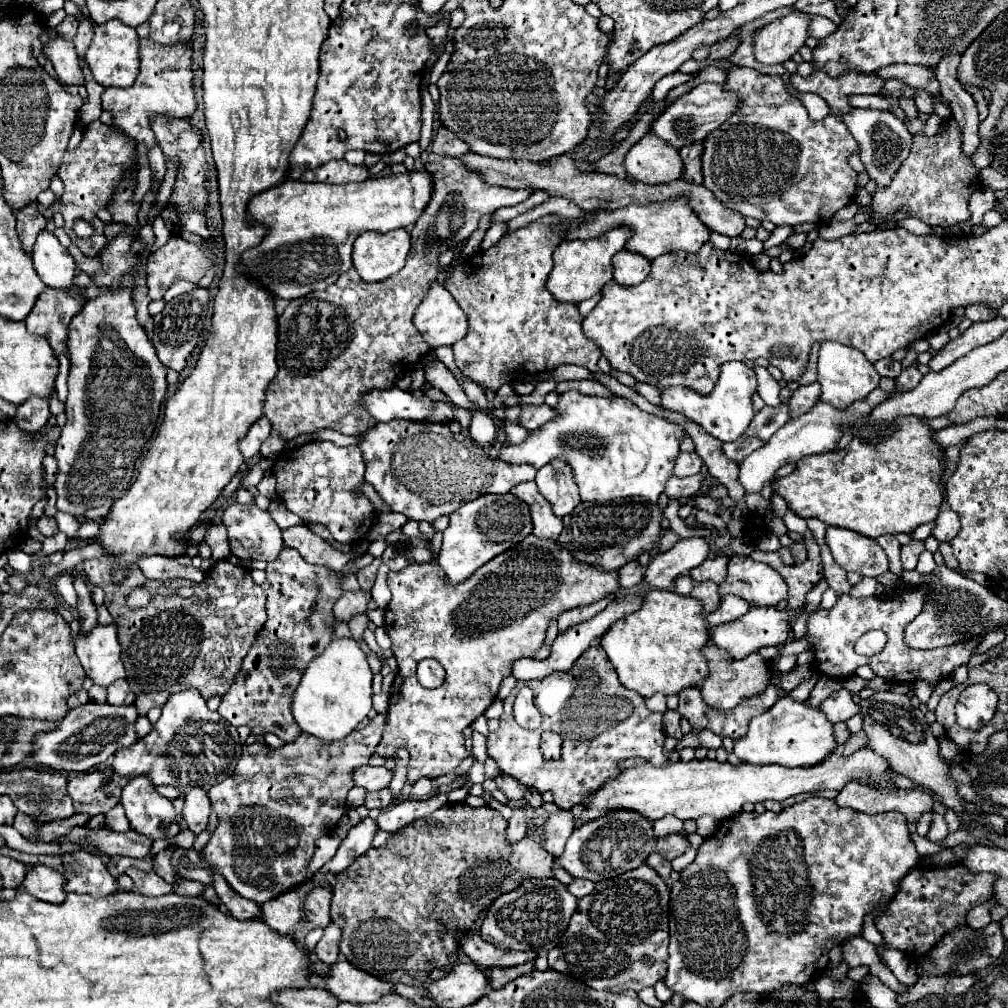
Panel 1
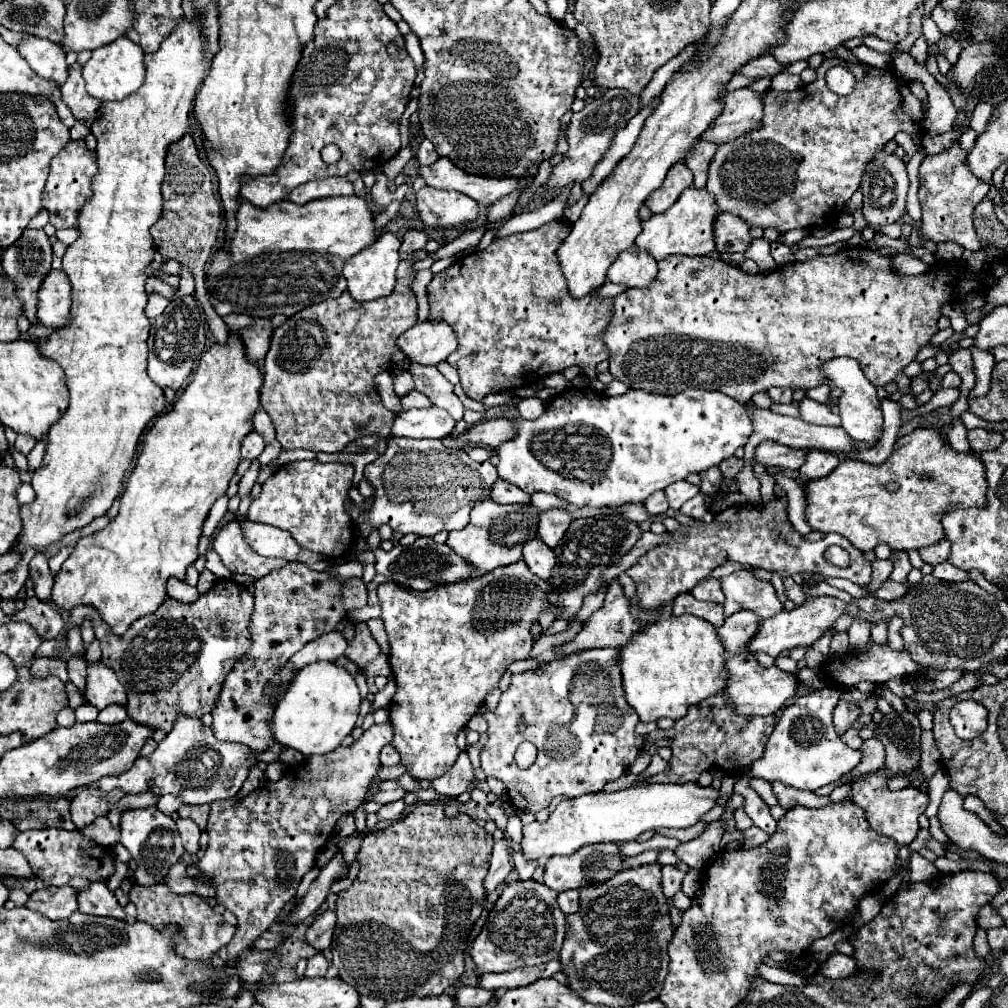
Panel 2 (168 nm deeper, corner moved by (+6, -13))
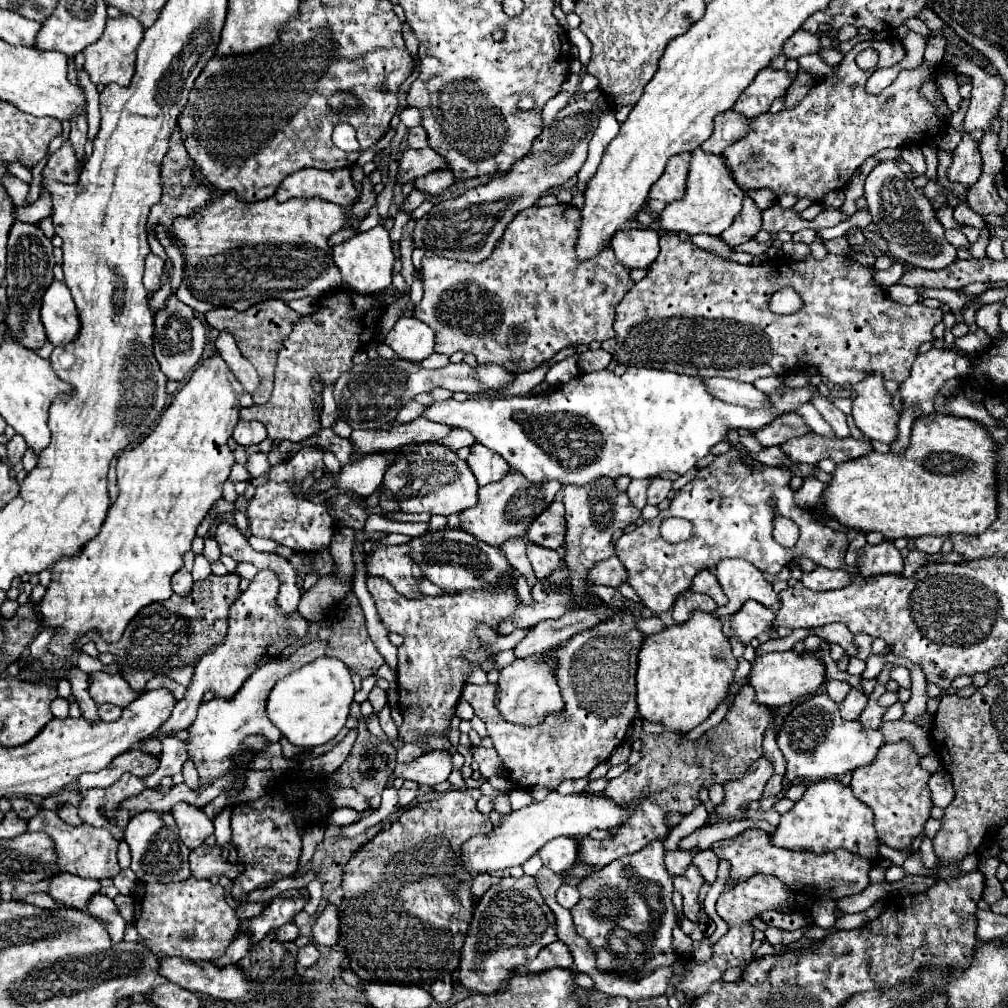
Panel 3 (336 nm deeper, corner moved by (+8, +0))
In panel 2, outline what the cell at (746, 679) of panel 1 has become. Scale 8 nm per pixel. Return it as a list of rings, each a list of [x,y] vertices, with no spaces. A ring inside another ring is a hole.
[[[746,651],[736,653],[732,659],[728,659],[726,669],[730,677],[722,689],[722,695],[724,699],[732,701],[736,713],[740,715],[772,715],[786,705],[786,701],[796,693],[796,687],[798,687],[798,681],[792,673],[786,673],[778,667],[764,669],[756,661],[756,657]]]

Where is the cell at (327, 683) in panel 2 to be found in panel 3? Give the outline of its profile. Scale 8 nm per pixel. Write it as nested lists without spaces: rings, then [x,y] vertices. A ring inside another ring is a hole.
[[[324,656],[282,678],[268,696],[266,712],[270,722],[282,732],[284,738],[288,738],[290,744],[312,748],[322,746],[338,736],[346,724],[352,696],[352,674],[346,664],[338,658]]]

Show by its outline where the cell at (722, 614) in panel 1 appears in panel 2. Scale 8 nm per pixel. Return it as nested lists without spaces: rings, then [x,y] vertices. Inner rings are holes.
[[[738,611],[726,617],[724,625],[718,627],[718,637],[728,653],[744,651],[748,641],[754,637],[758,627],[758,617],[748,611]]]

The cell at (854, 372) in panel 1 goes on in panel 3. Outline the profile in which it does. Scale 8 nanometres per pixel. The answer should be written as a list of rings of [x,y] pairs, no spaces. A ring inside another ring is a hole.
[[[868,374],[856,384],[858,396],[852,400],[852,418],[862,434],[886,444],[898,438],[900,412],[892,406],[892,396],[884,388],[884,378]]]

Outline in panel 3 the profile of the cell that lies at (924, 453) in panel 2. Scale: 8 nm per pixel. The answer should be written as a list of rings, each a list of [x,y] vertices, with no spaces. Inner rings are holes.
[[[930,414],[930,416],[920,416],[914,426],[912,426],[912,440],[908,450],[898,456],[898,454],[880,454],[880,452],[868,452],[866,456],[858,458],[858,460],[850,460],[844,464],[836,466],[836,472],[832,474],[832,484],[826,488],[824,498],[826,498],[826,508],[830,510],[830,514],[834,514],[838,518],[838,522],[842,522],[848,528],[856,528],[856,530],[864,530],[864,532],[880,532],[886,540],[896,540],[896,538],[920,538],[926,534],[942,534],[942,536],[950,536],[950,534],[982,534],[996,518],[998,518],[998,506],[996,506],[996,480],[994,480],[994,468],[998,468],[998,452],[994,452],[994,444],[998,444],[988,430],[976,422],[976,420],[968,420],[968,418],[956,418],[950,414]]]

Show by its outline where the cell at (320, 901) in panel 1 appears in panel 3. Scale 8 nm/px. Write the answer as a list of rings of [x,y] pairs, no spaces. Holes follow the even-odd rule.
[[[326,906],[326,910],[318,916],[314,928],[312,928],[312,938],[316,944],[324,946],[336,946],[340,936],[340,922],[338,922],[338,910],[336,906]]]

